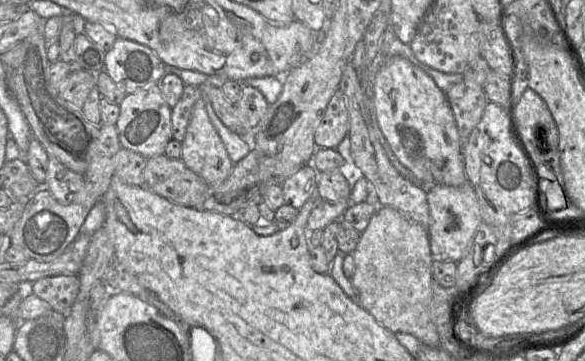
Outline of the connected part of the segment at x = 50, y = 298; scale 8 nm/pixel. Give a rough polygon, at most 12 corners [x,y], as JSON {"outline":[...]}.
{"outline":[[78,275],[48,276],[32,293],[66,316],[80,287]]}

